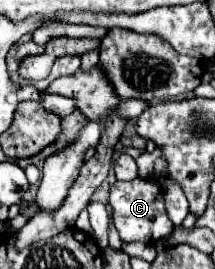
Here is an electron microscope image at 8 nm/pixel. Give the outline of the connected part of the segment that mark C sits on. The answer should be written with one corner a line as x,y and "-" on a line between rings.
136,178
134,182
116,182
110,188
110,206
112,206
112,220
122,238
122,242
158,242
174,230
166,208
164,208
164,194
160,186
152,180

